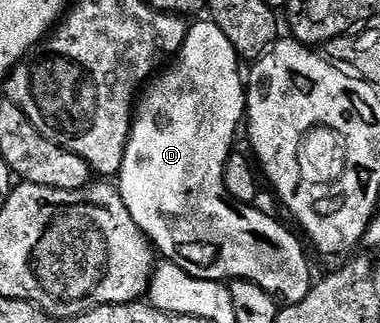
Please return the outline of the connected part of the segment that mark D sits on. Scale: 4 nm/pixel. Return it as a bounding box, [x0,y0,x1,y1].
[119,21,311,305]

